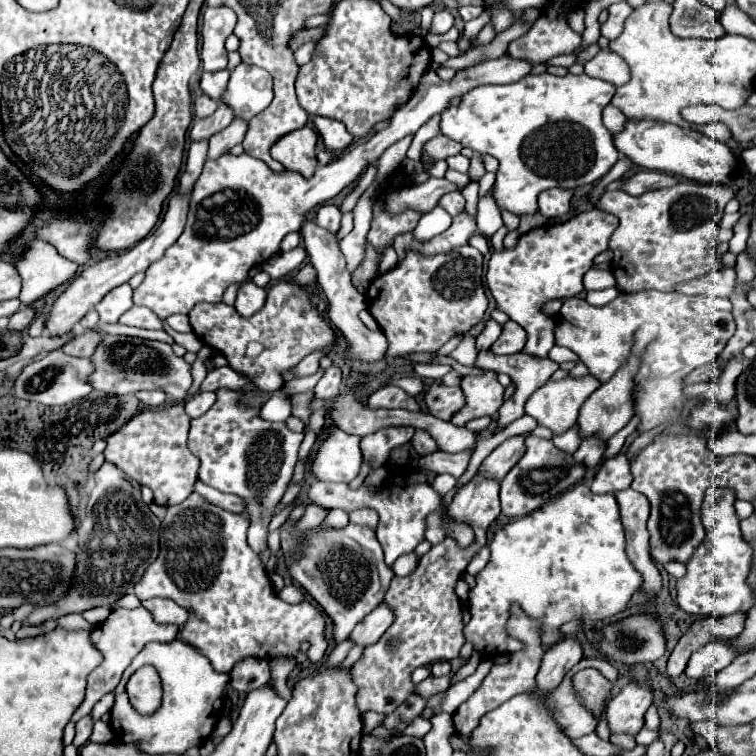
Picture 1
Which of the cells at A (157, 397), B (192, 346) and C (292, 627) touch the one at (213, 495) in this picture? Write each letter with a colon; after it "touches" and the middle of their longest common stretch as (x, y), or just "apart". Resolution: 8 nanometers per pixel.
A: apart
B: apart
C: touches (215, 504)

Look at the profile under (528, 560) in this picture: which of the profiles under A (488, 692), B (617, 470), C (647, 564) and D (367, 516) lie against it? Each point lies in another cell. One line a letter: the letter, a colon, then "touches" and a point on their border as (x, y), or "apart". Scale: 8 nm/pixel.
A: touches (517, 650)
B: touches (596, 493)
C: touches (625, 542)
D: apart

